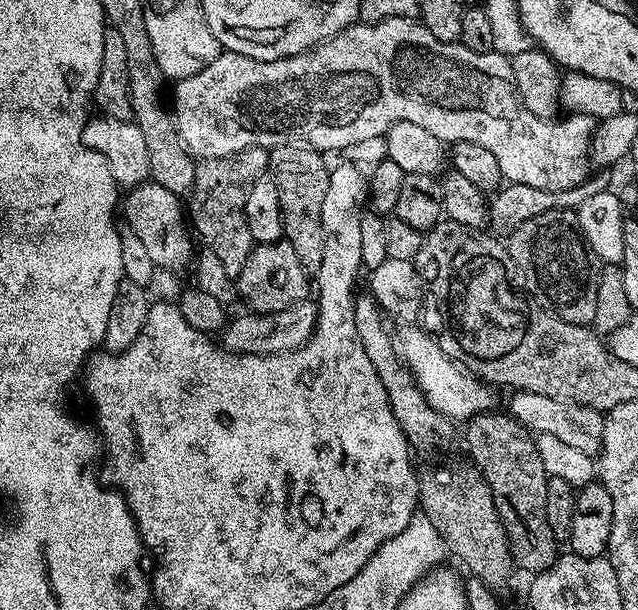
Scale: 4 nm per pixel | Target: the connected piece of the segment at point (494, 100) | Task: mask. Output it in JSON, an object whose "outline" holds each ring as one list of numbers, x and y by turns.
{"outline":[[389,16,376,24,356,22,289,58,258,60,223,50,205,70,178,81,174,88,173,119,179,141,199,160,221,158,246,148,270,150,286,144,301,144,327,154,330,148,366,145,397,122,413,122,438,140,464,140,485,146,497,158,504,181,560,194,588,179,589,149,597,123,596,117,580,112,553,120,537,118,515,89,508,57,494,50,478,52,458,42,441,42,418,19,409,16]]}

